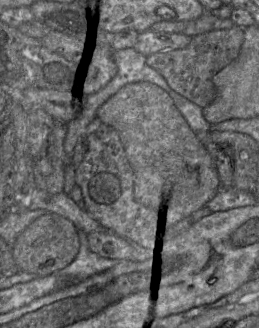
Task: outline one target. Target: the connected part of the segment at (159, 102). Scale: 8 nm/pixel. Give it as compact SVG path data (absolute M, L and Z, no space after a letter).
M146 81L126 84L102 104L97 118L119 133L134 173L135 200L158 212L171 226L191 221L191 216L219 192L220 176L204 140L191 129L172 97L160 86Z

